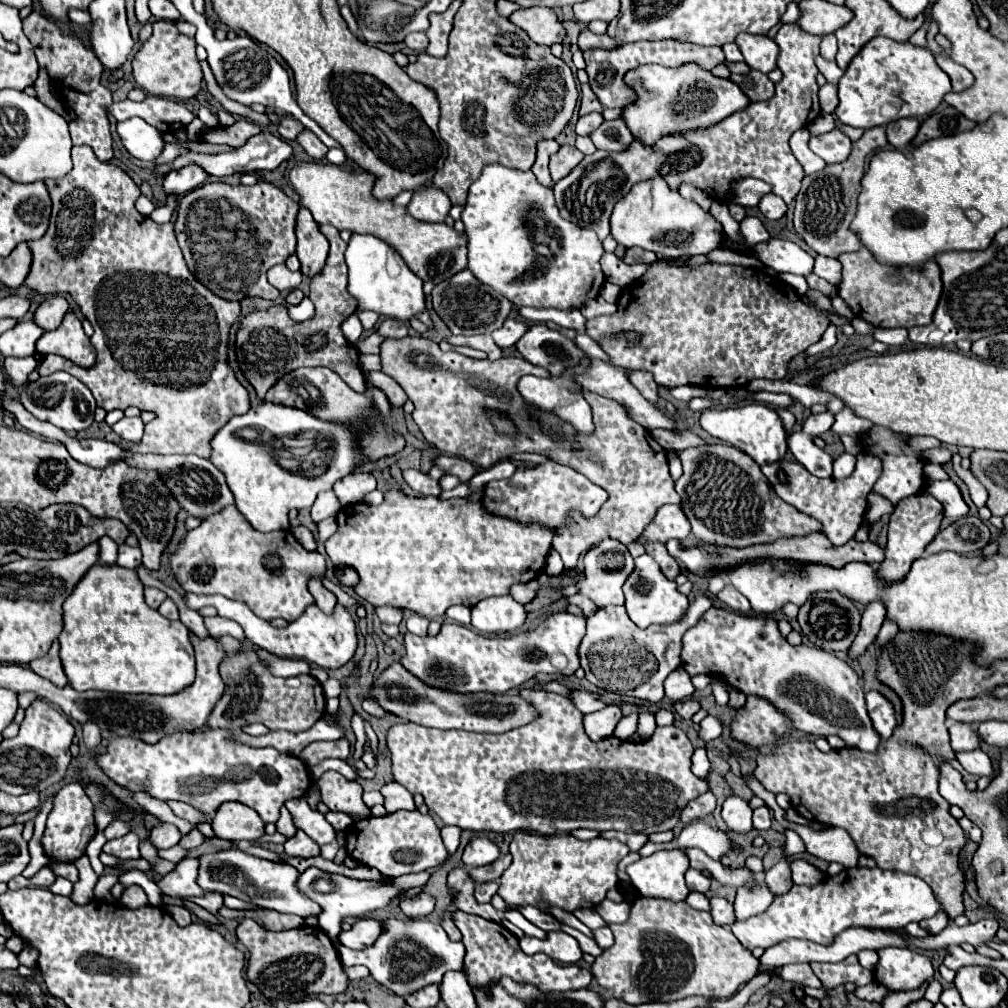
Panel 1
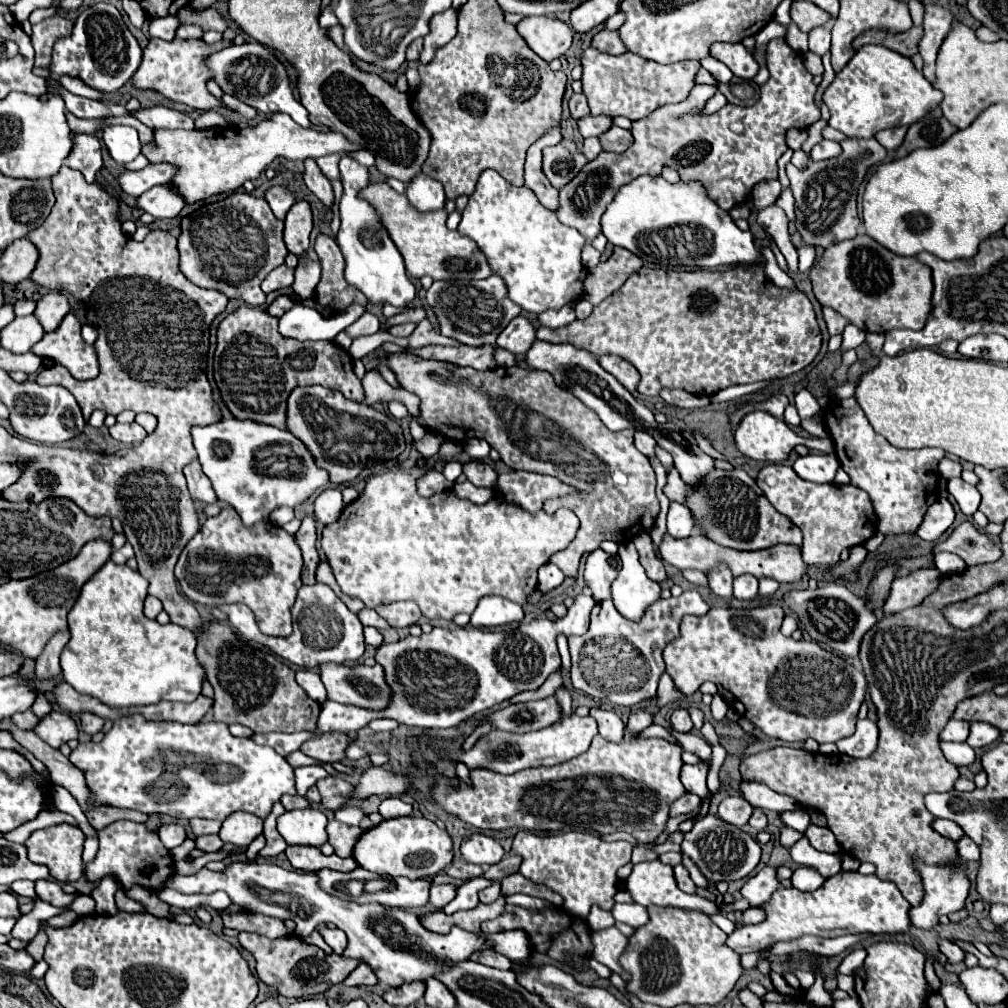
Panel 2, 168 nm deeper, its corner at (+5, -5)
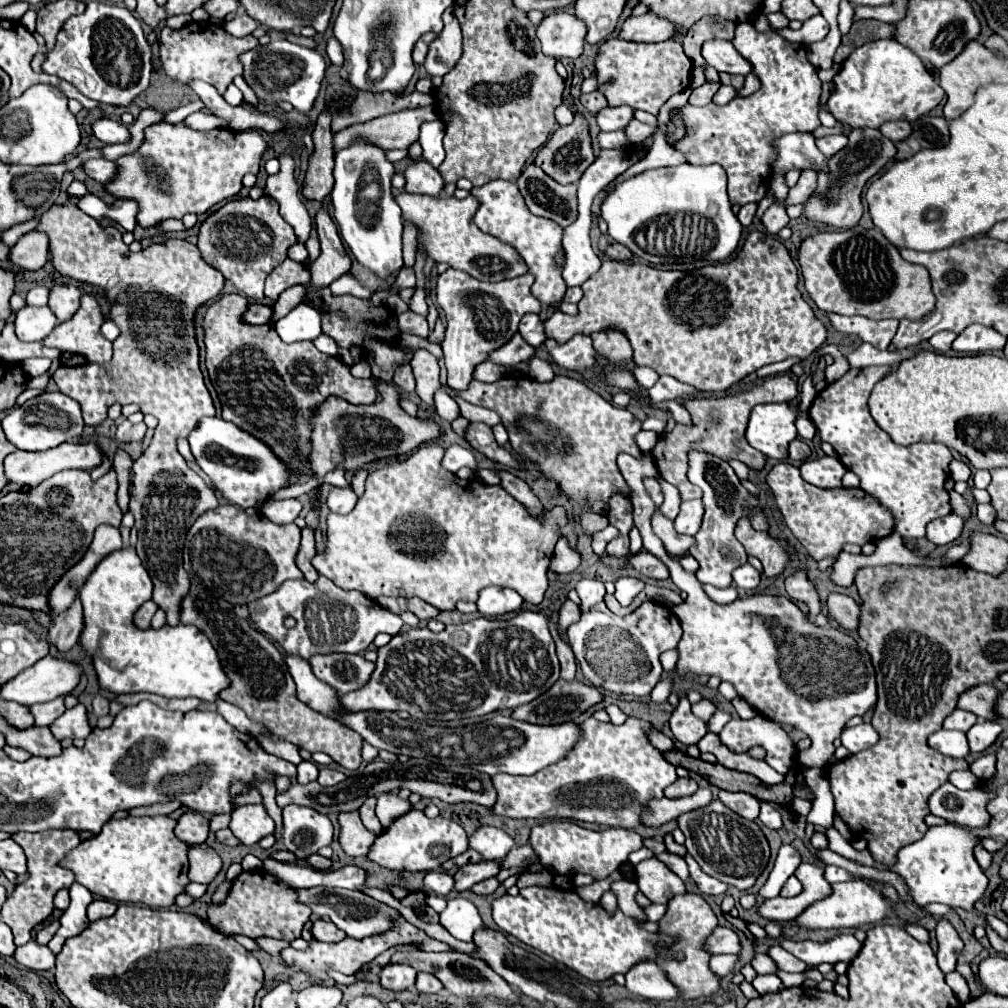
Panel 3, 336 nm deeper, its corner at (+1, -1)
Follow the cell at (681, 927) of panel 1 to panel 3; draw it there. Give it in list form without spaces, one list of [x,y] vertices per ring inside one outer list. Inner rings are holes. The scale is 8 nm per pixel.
[[[676,895],[668,901],[668,911],[666,915],[658,921],[658,933],[660,935],[678,935],[678,951],[682,951],[682,961],[680,959],[666,959],[666,963],[662,963],[662,959],[658,959],[658,967],[666,973],[668,981],[672,981],[672,985],[678,989],[678,999],[682,1001],[692,1001],[698,997],[710,997],[720,989],[720,981],[722,977],[718,977],[716,973],[712,973],[710,969],[710,951],[704,951],[706,939],[710,937],[710,931],[714,931],[714,927],[718,927],[718,919],[714,915],[714,911],[710,909],[710,905],[700,897],[700,895]]]

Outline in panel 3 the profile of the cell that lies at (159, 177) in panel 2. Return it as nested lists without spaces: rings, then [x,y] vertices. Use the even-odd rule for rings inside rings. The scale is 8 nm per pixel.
[[[88,159],[82,163],[82,167],[88,177],[92,177],[100,183],[110,183],[110,179],[114,179],[114,175],[118,173],[118,165],[114,161],[106,161],[106,159]]]

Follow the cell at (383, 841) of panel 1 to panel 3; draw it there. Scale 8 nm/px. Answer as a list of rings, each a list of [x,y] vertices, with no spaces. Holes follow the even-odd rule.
[[[412,809],[406,815],[400,815],[392,821],[390,827],[382,831],[382,835],[376,837],[368,851],[368,859],[374,863],[396,869],[396,871],[434,871],[438,869],[446,859],[452,859],[468,849],[468,837],[464,829],[444,817],[430,819],[424,815],[424,811]]]

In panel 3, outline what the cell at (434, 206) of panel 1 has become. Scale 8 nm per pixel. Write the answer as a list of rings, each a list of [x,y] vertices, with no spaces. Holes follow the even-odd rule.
[[[420,159],[418,163],[410,165],[404,171],[404,177],[406,177],[406,187],[404,189],[408,193],[420,193],[420,195],[438,197],[442,193],[442,189],[444,189],[442,175],[426,159]]]

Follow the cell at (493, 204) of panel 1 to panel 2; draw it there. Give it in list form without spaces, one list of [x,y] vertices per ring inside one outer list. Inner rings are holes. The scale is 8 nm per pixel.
[[[488,169],[480,175],[476,191],[462,211],[458,233],[476,241],[496,275],[506,281],[508,297],[522,305],[524,311],[542,313],[546,309],[560,309],[582,295],[586,267],[580,253],[586,239],[562,225],[554,211],[538,205],[532,191],[506,183],[496,171]]]

